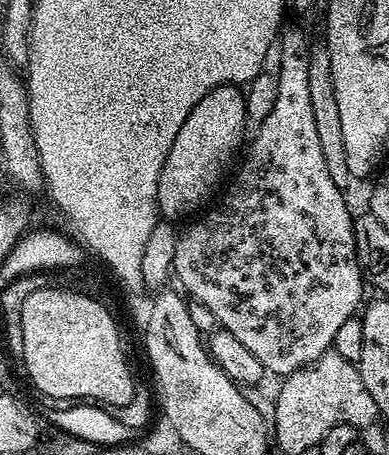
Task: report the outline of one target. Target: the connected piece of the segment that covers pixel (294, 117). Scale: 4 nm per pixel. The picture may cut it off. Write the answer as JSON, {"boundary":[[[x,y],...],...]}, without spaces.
{"boundary":[[[285,26],[279,33],[279,48],[280,44],[281,65],[275,68],[275,75],[279,82],[279,94],[275,94],[275,106],[271,106],[271,114],[267,114],[267,118],[256,125],[257,133],[254,134],[253,141],[250,139],[247,144],[249,153],[246,154],[245,161],[242,162],[241,169],[238,170],[237,177],[233,180],[233,185],[229,189],[227,189],[228,187],[224,189],[224,192],[226,191],[225,197],[221,201],[218,199],[204,215],[197,218],[202,218],[202,220],[194,219],[192,221],[194,224],[186,232],[182,231],[178,235],[172,275],[175,280],[182,284],[180,287],[190,297],[193,295],[202,304],[202,309],[205,312],[215,314],[218,325],[222,329],[230,331],[239,342],[243,342],[248,350],[255,354],[255,358],[265,367],[266,373],[273,375],[274,372],[277,378],[284,378],[290,376],[295,370],[314,364],[324,352],[332,349],[333,339],[339,330],[339,326],[343,326],[343,322],[354,319],[356,312],[353,311],[357,307],[359,307],[358,309],[362,307],[361,295],[365,292],[366,281],[363,279],[361,262],[357,259],[357,243],[353,233],[355,216],[354,213],[349,213],[349,204],[345,201],[344,194],[341,193],[343,191],[342,185],[337,184],[335,178],[331,176],[331,170],[327,170],[327,161],[323,158],[323,146],[319,142],[319,133],[315,127],[315,113],[311,108],[309,73],[311,40],[305,37],[303,29]]]}

